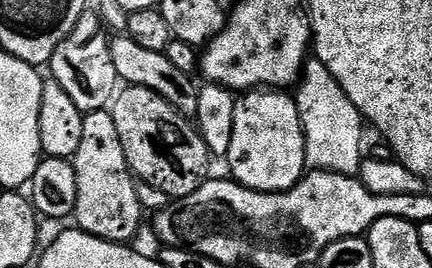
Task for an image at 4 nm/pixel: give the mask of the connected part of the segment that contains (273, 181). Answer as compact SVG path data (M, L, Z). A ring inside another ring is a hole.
M253 89L245 91L236 100L234 109L234 137L226 162L232 172L231 178L251 191L288 191L306 174L306 149L304 130L295 98L284 89Z

